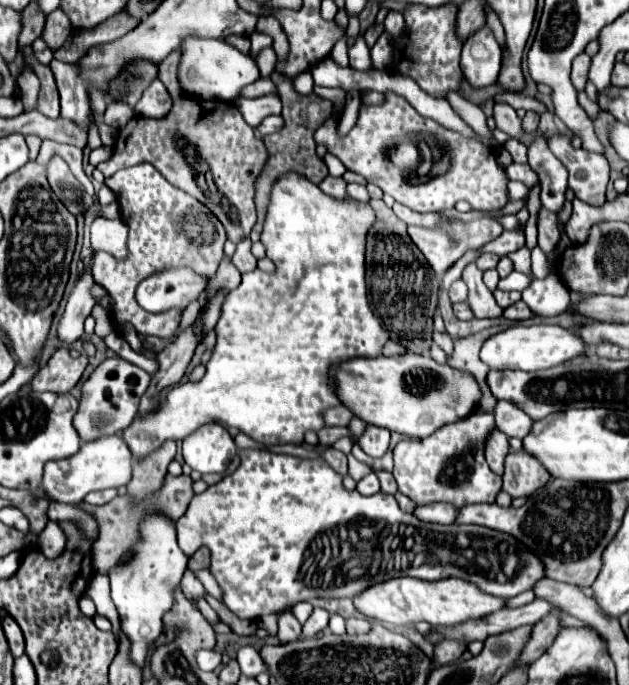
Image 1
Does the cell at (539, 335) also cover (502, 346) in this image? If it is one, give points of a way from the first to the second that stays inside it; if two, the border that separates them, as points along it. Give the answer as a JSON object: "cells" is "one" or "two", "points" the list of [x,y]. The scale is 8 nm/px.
{"cells":"one","points":[[522,346]]}

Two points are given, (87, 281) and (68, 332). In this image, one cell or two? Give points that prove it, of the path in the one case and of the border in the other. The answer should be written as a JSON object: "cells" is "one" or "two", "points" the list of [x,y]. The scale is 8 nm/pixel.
{"cells":"one","points":[[78,307]]}

